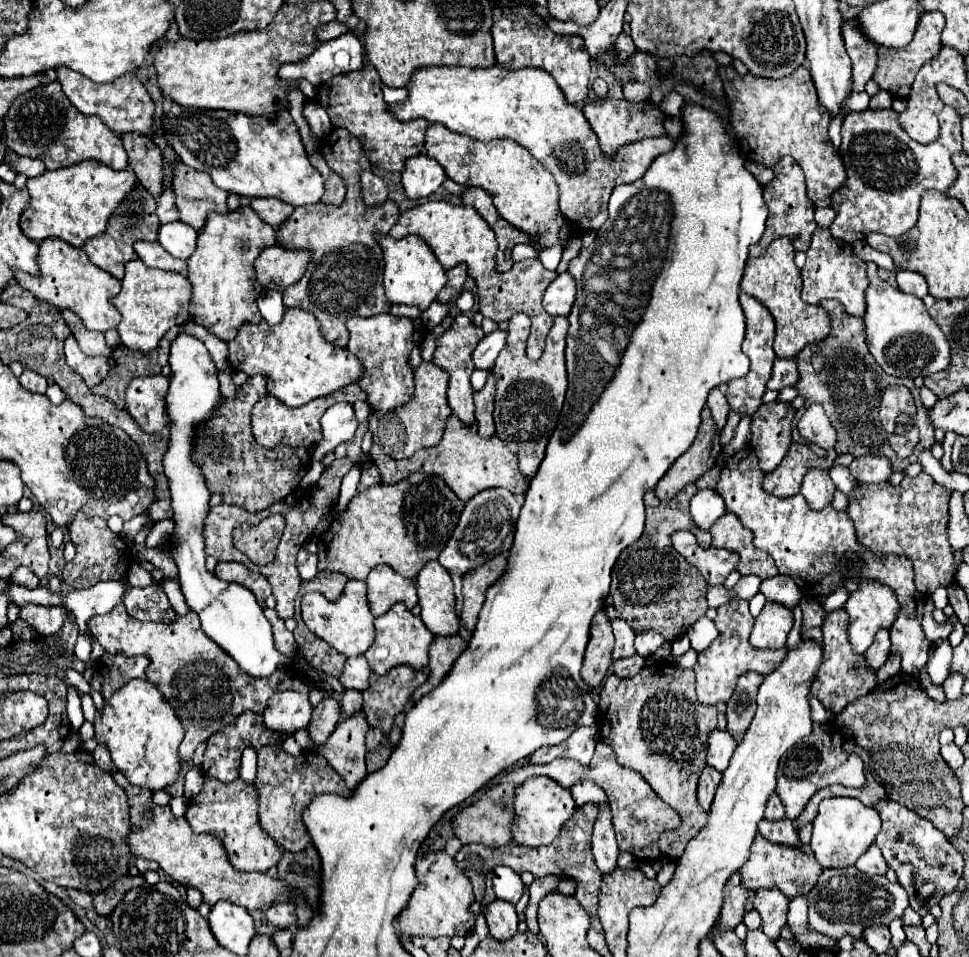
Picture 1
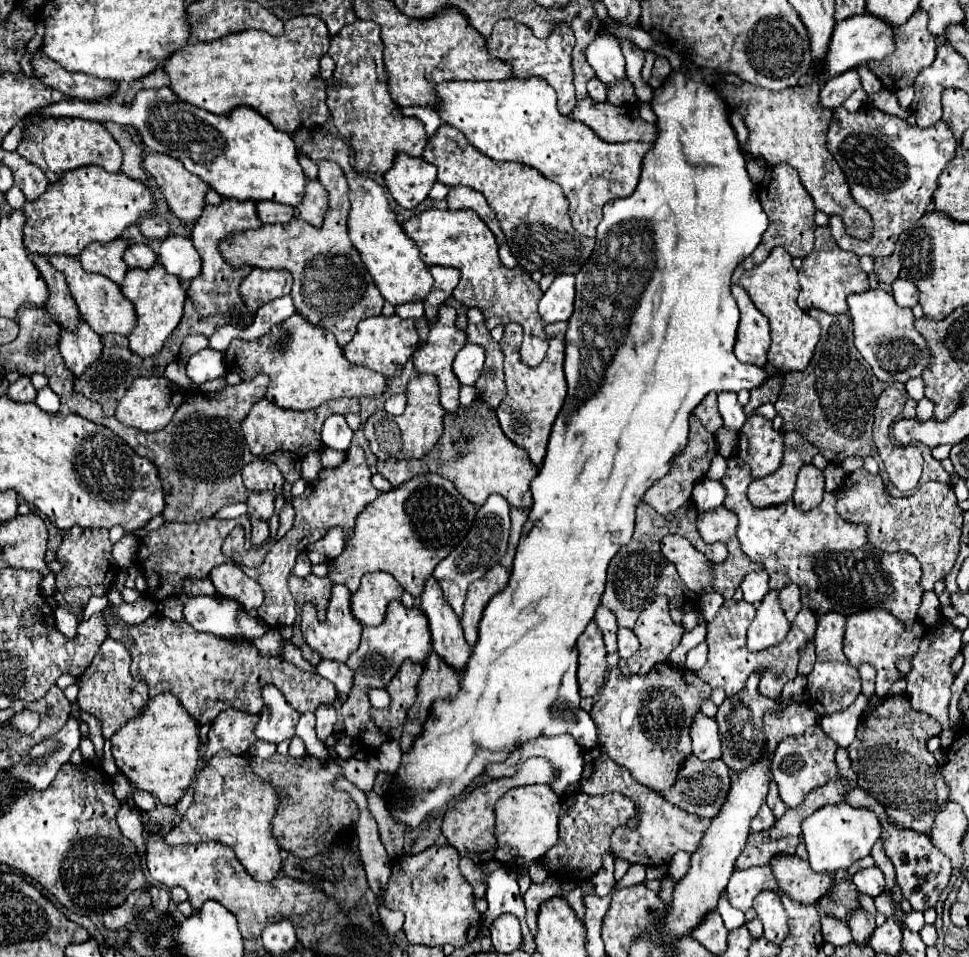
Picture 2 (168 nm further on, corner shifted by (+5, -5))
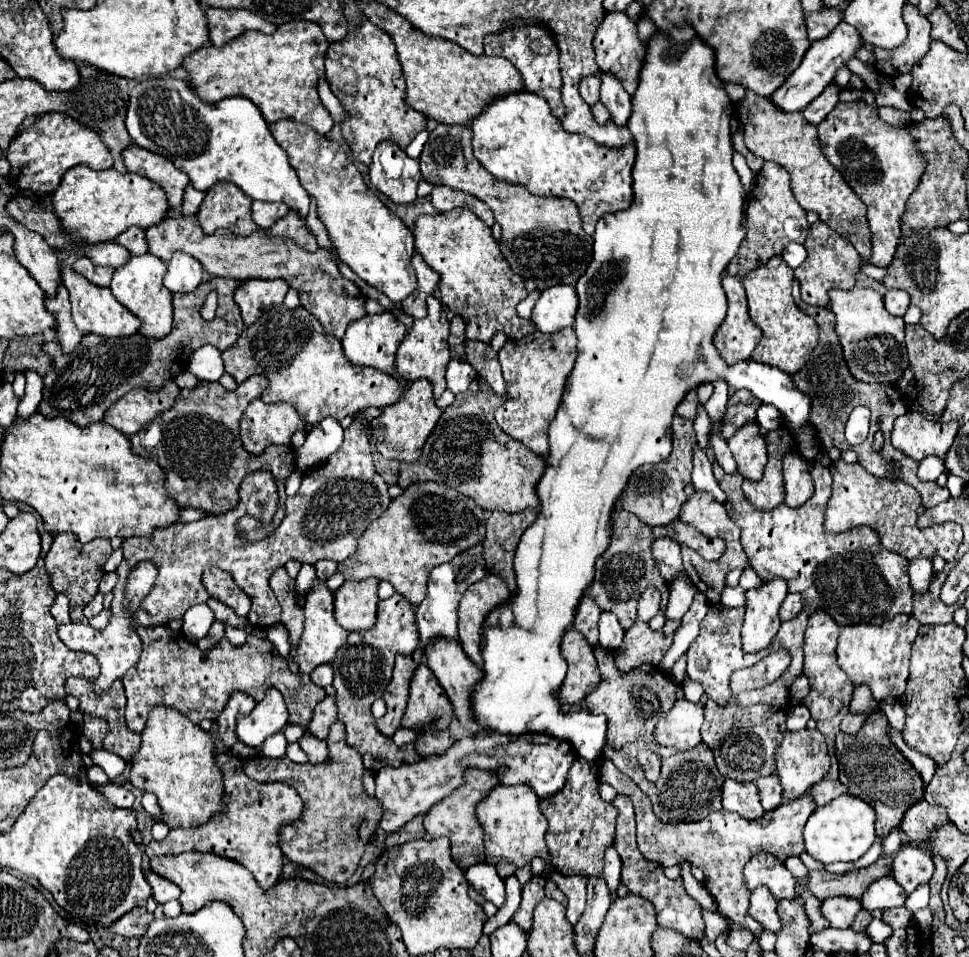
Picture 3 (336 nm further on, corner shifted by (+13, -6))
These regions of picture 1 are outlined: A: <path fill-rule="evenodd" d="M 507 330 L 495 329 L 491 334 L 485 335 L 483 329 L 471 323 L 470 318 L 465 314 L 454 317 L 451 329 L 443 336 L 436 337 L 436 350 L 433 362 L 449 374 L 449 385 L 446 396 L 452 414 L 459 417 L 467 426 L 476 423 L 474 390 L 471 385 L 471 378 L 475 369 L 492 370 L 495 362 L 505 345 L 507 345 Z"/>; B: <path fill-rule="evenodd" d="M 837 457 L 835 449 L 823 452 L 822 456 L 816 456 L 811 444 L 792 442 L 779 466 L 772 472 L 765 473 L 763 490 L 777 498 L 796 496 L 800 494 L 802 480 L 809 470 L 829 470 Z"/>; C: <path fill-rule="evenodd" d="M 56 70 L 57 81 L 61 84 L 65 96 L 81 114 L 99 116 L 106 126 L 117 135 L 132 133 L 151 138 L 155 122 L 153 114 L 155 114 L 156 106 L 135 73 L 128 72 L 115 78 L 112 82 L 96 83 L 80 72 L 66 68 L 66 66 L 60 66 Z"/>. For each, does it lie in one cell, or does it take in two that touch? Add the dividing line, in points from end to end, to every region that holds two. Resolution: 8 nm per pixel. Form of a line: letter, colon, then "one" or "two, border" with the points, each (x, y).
A: two, border (486, 335), (472, 351), (471, 359), (476, 368)
B: one
C: one

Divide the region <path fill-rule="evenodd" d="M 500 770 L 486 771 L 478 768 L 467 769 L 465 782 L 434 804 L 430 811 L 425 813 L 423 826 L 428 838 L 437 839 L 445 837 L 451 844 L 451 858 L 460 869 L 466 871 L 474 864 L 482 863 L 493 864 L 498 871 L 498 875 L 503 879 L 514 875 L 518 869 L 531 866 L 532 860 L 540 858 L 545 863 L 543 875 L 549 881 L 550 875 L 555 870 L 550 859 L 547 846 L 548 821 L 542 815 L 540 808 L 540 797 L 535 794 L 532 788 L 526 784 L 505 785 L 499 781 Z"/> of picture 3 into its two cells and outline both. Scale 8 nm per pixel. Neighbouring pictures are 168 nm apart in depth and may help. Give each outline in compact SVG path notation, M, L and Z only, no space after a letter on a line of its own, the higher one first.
M478 768L467 769L465 774L465 782L462 786L456 788L434 804L430 811L425 813L423 826L427 832L428 838L437 839L445 837L449 839L451 844L451 858L460 869L466 871L474 864L485 861L485 846L483 842L484 829L476 816L476 808L479 802L482 802L490 791L499 786L500 770L486 771Z
M501 783L476 808L476 816L484 829L485 862L493 864L503 879L514 875L520 868L531 866L536 858L545 863L543 875L546 881L555 870L546 839L549 824L542 815L540 800L526 784L512 786Z

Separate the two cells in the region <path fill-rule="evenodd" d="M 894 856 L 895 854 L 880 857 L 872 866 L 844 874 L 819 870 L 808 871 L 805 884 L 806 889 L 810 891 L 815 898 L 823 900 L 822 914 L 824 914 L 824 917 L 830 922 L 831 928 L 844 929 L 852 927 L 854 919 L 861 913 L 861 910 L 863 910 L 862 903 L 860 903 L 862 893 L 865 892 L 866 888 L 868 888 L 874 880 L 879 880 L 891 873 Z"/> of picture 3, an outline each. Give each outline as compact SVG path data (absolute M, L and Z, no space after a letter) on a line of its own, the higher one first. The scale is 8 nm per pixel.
M895 854L880 857L872 866L844 874L819 870L808 871L806 889L815 898L823 901L839 896L860 899L862 893L874 880L879 880L891 873L894 856Z
M847 896L829 898L822 902L822 914L830 922L831 928L850 928L854 919L863 910L860 899Z

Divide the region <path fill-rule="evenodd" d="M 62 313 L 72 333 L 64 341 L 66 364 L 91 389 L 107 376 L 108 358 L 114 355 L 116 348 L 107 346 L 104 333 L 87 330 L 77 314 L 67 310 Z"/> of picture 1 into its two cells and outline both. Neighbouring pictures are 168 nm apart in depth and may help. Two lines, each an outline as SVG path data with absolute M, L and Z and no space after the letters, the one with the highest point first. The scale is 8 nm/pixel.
M62 310L62 313L64 320L71 329L73 337L75 337L75 340L77 341L79 349L82 350L86 356L104 357L108 359L114 355L116 348L107 346L104 333L87 330L83 325L83 322L80 321L79 316L75 313L67 310Z
M69 335L64 341L64 355L66 364L72 368L76 374L83 378L87 387L100 384L110 370L109 360L104 357L88 357L79 349L77 341L73 335Z

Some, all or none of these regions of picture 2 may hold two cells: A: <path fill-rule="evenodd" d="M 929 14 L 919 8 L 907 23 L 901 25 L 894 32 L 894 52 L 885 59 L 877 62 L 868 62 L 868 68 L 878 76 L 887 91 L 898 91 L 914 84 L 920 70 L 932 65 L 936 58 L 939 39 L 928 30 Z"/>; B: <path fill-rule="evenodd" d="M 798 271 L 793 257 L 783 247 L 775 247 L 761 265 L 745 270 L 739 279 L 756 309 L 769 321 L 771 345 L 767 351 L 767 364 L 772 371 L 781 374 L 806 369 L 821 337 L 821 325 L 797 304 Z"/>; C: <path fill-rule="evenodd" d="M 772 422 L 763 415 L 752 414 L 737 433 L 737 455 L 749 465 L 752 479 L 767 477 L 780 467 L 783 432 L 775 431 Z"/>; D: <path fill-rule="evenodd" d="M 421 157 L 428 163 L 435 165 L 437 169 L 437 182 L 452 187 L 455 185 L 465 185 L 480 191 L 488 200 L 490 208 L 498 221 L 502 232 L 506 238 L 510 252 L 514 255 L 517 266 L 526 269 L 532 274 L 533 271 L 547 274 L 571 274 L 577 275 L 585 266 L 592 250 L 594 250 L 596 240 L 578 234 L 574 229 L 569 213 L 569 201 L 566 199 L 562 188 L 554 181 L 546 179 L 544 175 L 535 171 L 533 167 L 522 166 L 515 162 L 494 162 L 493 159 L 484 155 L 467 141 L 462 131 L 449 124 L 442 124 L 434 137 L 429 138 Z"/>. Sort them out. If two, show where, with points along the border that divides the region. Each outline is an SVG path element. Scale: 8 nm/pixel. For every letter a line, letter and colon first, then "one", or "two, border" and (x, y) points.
A: one
B: one
C: one
D: one

